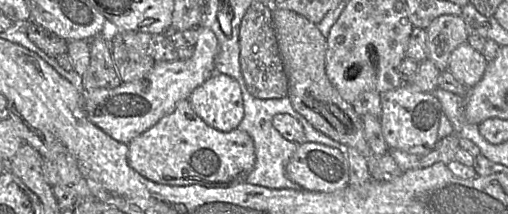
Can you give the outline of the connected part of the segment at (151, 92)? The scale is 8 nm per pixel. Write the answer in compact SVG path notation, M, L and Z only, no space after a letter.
M198 27L193 55L186 60L158 61L141 79L122 83L112 89L95 88L82 91L83 105L89 120L114 140L128 144L169 114L175 106L215 73L219 43L214 32Z

